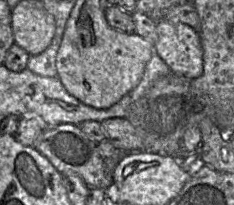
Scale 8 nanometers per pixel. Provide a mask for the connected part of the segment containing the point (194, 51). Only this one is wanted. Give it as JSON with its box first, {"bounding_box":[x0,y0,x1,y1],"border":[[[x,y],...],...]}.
{"bounding_box":[154,22,203,79],"border":[[[157,22],[157,41],[154,52],[169,67],[172,73],[189,79],[203,73],[203,49],[198,33],[184,23]]]}

